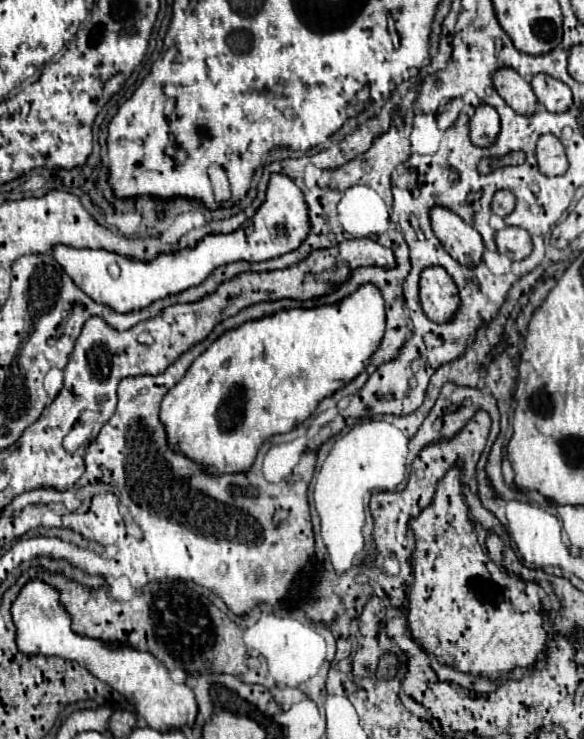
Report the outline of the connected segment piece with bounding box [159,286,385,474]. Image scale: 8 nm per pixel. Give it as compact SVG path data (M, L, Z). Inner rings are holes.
M359 286L359 290L355 290L355 294L343 298L343 302L337 302L335 306L315 306L315 308L291 308L291 310L281 310L281 312L275 312L275 314L269 314L269 316L263 316L259 320L251 320L251 322L245 322L243 326L235 328L235 330L227 330L223 332L199 358L195 358L195 362L189 366L189 370L185 372L183 380L177 382L163 398L161 402L161 422L165 424L165 430L167 430L167 438L169 438L169 444L185 454L187 458L203 464L211 474L235 474L235 472L245 472L251 468L251 464L255 462L255 456L257 456L257 450L259 446L273 434L283 434L283 432L289 432L293 430L297 424L301 424L303 420L307 420L313 410L317 408L317 404L331 396L335 390L343 388L347 382L351 382L355 376L359 376L371 354L377 350L381 338L383 338L383 332L385 332L385 304L383 304L383 296L379 294L379 290L375 290L375 286Z

